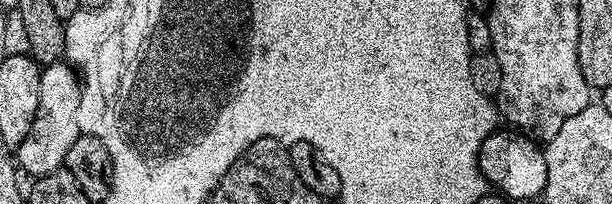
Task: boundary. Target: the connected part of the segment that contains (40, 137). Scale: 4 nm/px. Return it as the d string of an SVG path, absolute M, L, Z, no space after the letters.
M64 61L45 66L41 70L38 91L38 111L26 139L16 147L19 168L32 177L44 176L61 168L71 144L82 134L78 127L78 103L81 102L81 84L77 72Z

